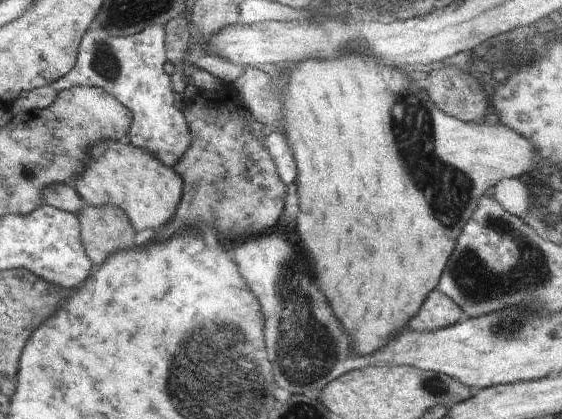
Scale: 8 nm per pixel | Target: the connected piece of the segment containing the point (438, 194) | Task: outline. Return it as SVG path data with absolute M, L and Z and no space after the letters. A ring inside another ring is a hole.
M357 39L353 47L349 45L343 55L333 57L331 61L321 59L305 59L297 65L289 66L289 87L285 87L285 137L293 151L293 157L297 161L299 169L299 213L296 218L297 233L305 245L307 251L311 251L315 259L315 271L317 279L321 281L321 291L329 299L333 307L333 315L343 323L347 329L347 337L351 337L351 353L357 353L359 357L377 351L383 341L387 341L399 327L411 321L421 309L421 305L427 299L427 293L438 285L443 269L453 253L457 239L465 226L465 223L473 217L479 201L490 187L496 187L504 178L521 178L522 175L533 171L537 167L537 149L533 141L515 133L513 129L495 123L484 125L483 122L463 123L455 117L443 115L441 109L437 109L429 95L422 91L420 83L409 79L409 73L403 73L402 67L385 65L383 61L377 61L373 57L367 57L363 49L367 43Z

